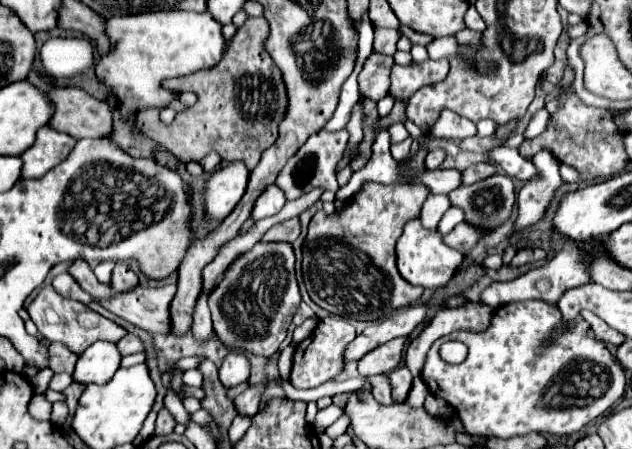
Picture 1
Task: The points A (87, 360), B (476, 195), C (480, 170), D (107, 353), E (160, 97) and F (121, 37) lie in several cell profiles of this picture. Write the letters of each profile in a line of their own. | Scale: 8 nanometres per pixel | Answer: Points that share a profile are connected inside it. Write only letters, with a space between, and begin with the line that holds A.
A D
B
C
E F

